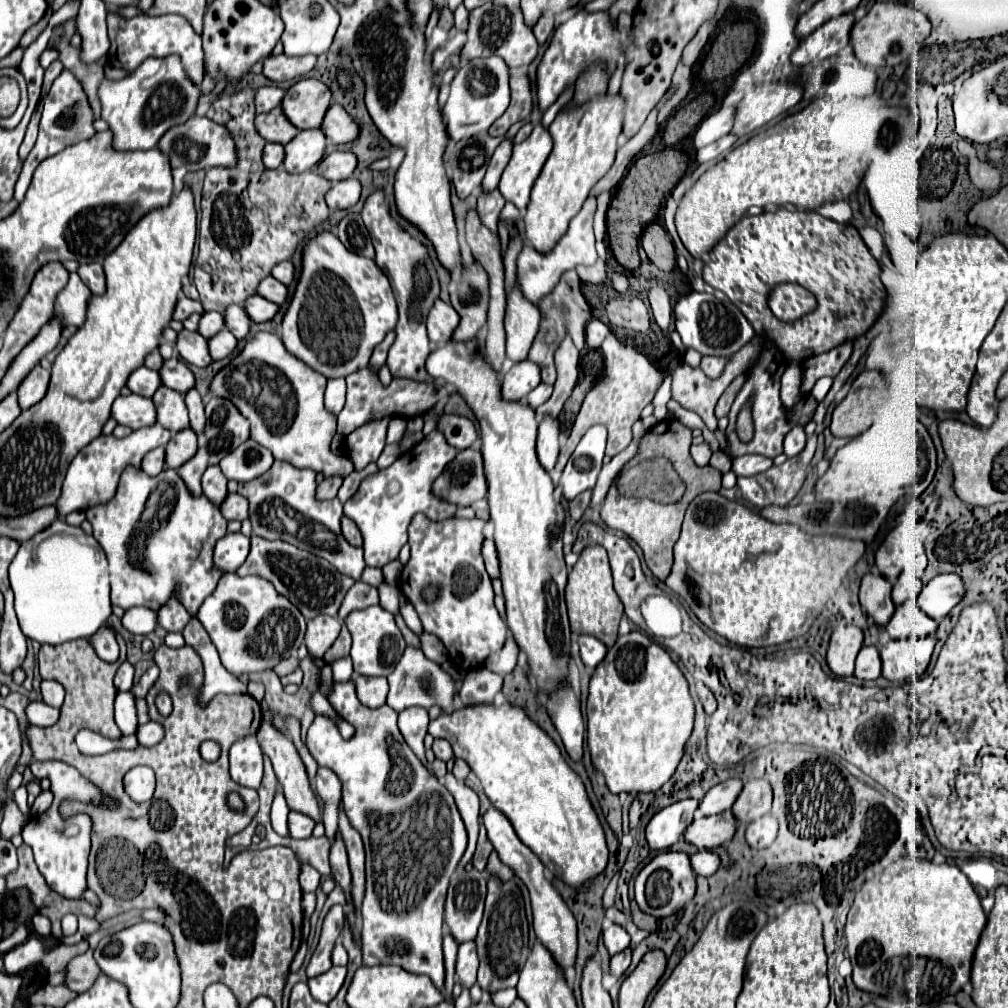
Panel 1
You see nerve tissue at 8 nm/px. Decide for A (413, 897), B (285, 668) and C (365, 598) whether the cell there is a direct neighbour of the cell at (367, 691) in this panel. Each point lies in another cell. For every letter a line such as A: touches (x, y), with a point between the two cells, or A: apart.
A: touches (361, 701)
B: apart
C: apart

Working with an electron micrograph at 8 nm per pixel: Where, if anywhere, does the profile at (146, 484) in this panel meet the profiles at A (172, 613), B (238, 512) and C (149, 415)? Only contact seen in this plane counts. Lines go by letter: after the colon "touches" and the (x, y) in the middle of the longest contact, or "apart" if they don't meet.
A: touches (184, 605)
B: touches (222, 515)
C: apart

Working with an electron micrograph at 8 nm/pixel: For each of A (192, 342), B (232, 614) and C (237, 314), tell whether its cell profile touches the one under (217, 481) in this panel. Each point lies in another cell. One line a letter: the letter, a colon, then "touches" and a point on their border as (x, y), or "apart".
A: apart
B: apart
C: apart

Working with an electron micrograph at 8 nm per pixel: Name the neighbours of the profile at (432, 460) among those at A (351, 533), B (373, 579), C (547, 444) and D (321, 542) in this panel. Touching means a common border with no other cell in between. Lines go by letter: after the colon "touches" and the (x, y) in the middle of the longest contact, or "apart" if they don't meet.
A: touches (357, 527)
B: touches (375, 567)
C: apart
D: touches (363, 557)

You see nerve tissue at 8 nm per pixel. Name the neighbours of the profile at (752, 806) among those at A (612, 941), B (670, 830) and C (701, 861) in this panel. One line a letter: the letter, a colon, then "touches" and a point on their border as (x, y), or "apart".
A: apart
B: apart
C: apart

